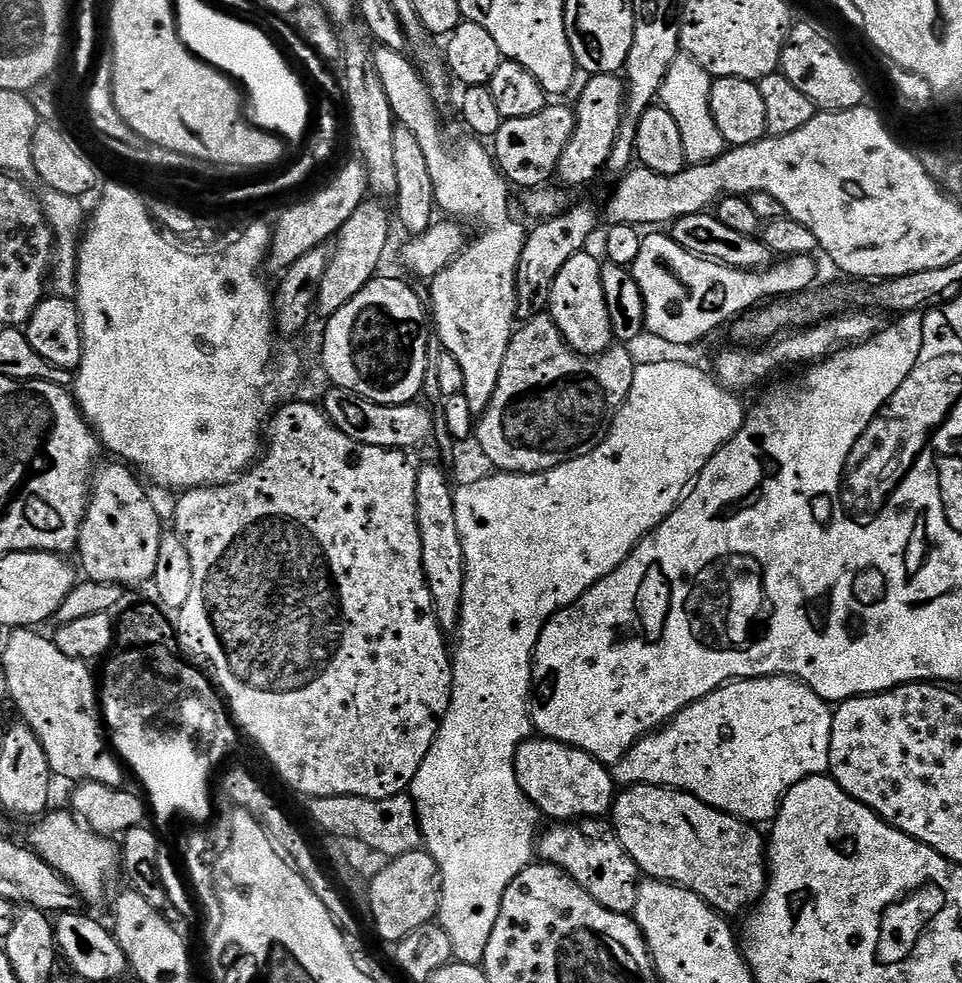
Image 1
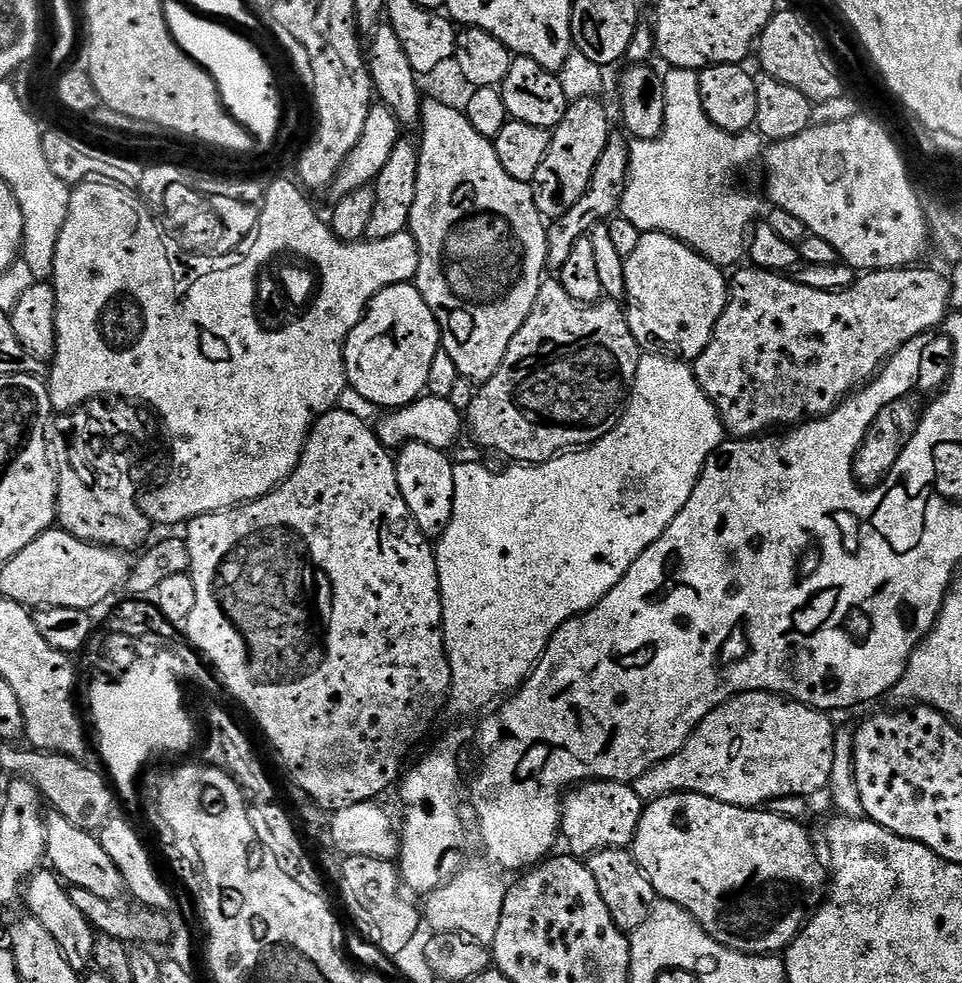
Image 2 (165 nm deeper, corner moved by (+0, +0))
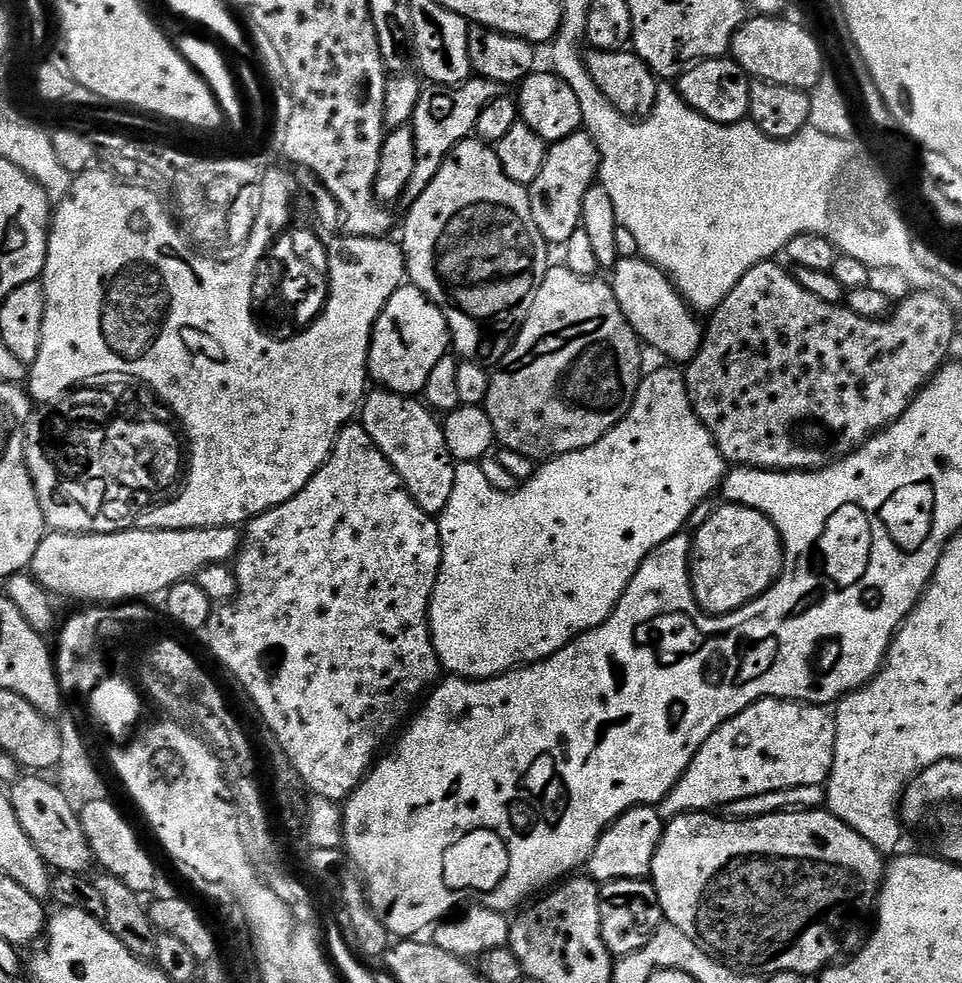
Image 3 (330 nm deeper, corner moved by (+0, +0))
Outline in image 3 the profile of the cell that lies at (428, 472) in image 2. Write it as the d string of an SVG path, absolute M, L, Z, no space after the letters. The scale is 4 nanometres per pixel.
M369 391L363 399L359 423L366 434L370 434L374 446L378 446L392 469L400 475L400 481L416 505L429 514L443 512L446 502L450 502L450 490L454 490L456 464L448 449L441 421L419 399L402 396L398 392L375 391Z

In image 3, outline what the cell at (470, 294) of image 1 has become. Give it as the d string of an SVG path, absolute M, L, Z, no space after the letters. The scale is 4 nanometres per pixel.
M469 138L445 158L434 182L407 211L402 239L406 276L442 310L455 355L485 366L491 365L491 360L503 360L512 347L514 333L530 314L536 288L550 267L550 246L534 222L528 188L506 178L495 147Z

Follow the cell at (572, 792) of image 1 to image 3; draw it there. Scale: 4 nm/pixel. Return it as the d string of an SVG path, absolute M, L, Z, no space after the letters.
M655 807L628 808L598 838L586 865L587 875L601 885L609 884L612 880L645 879L651 873L665 823Z

